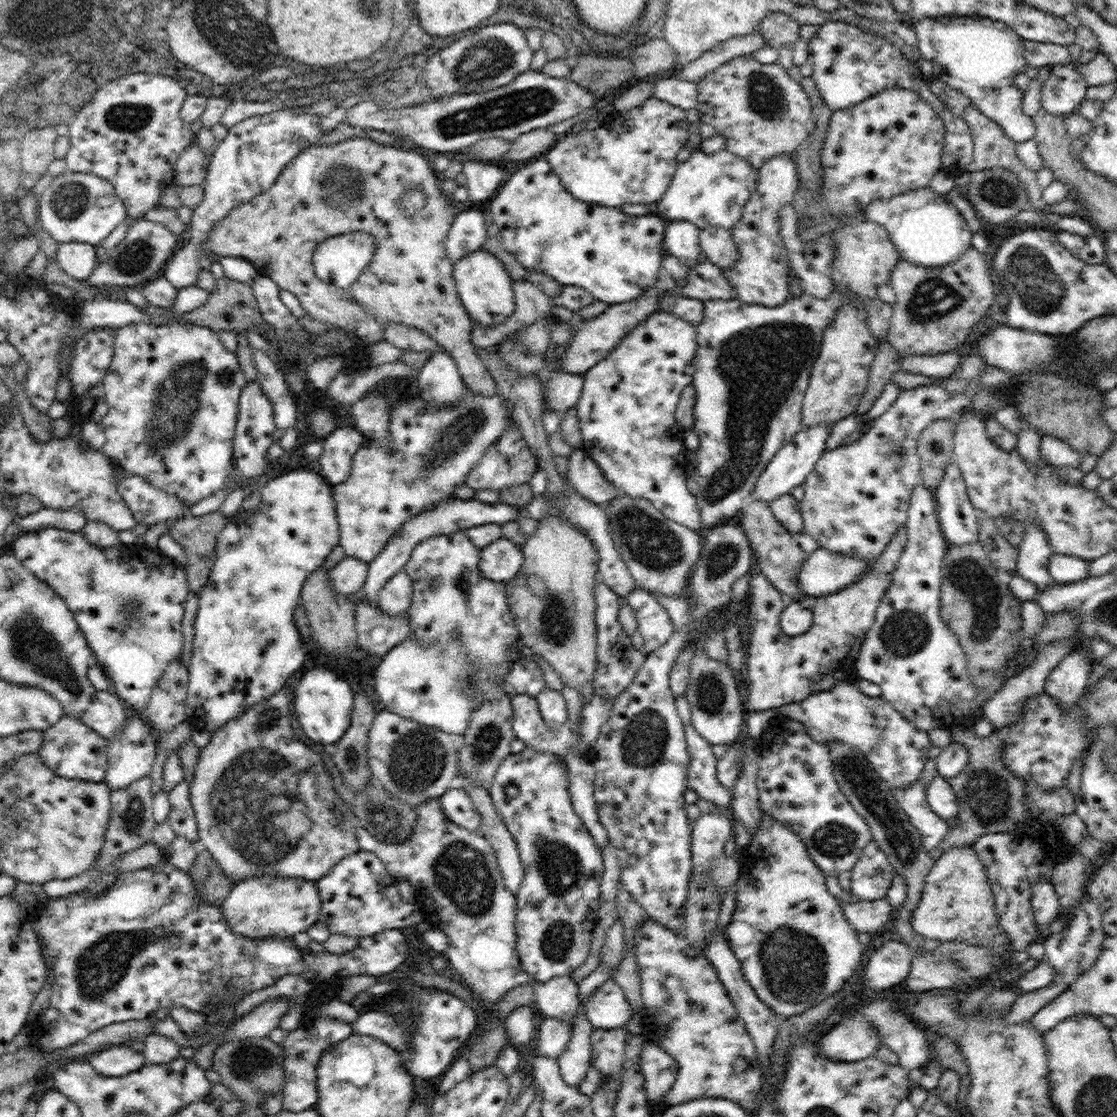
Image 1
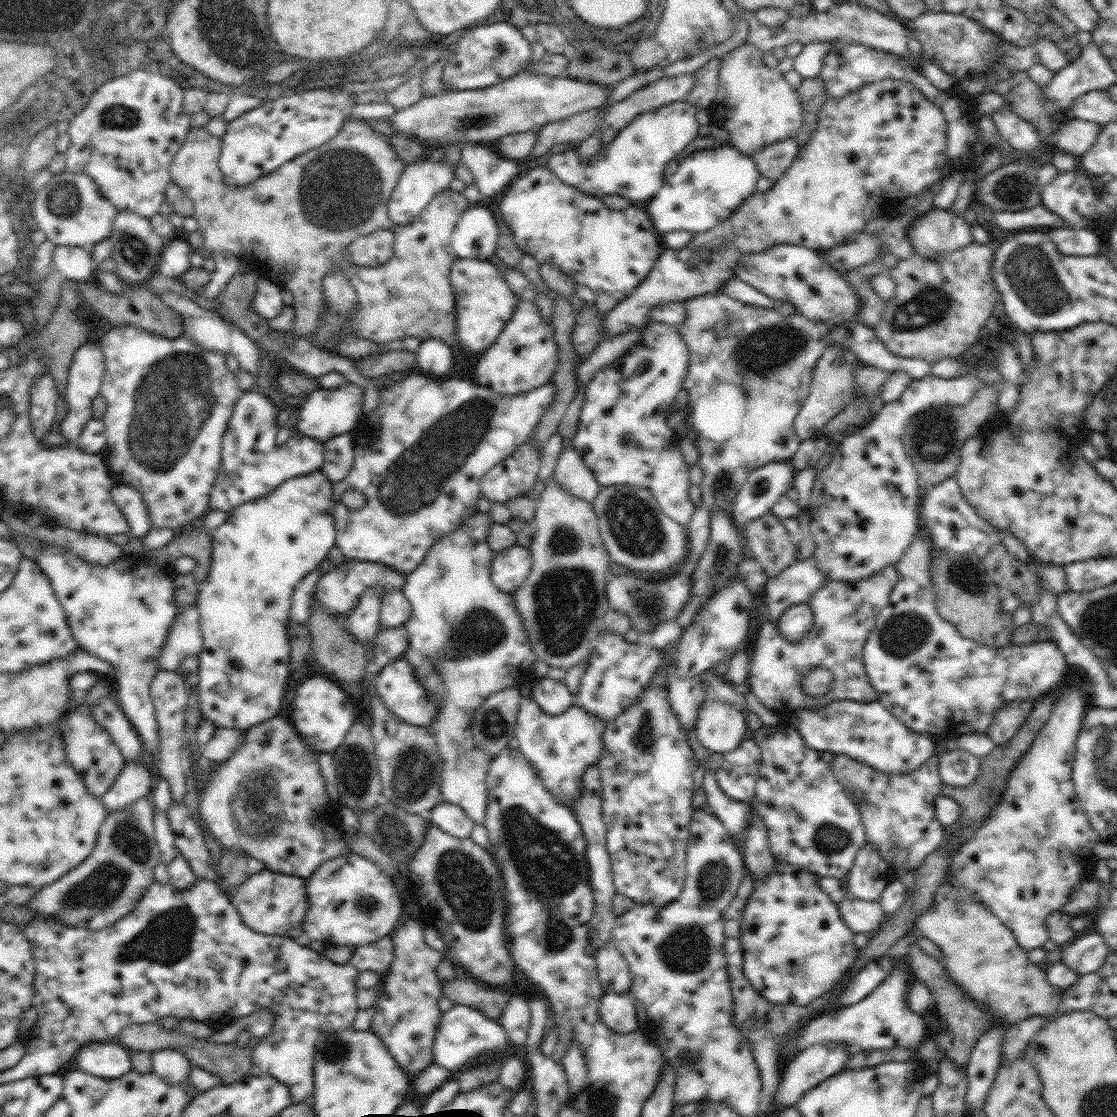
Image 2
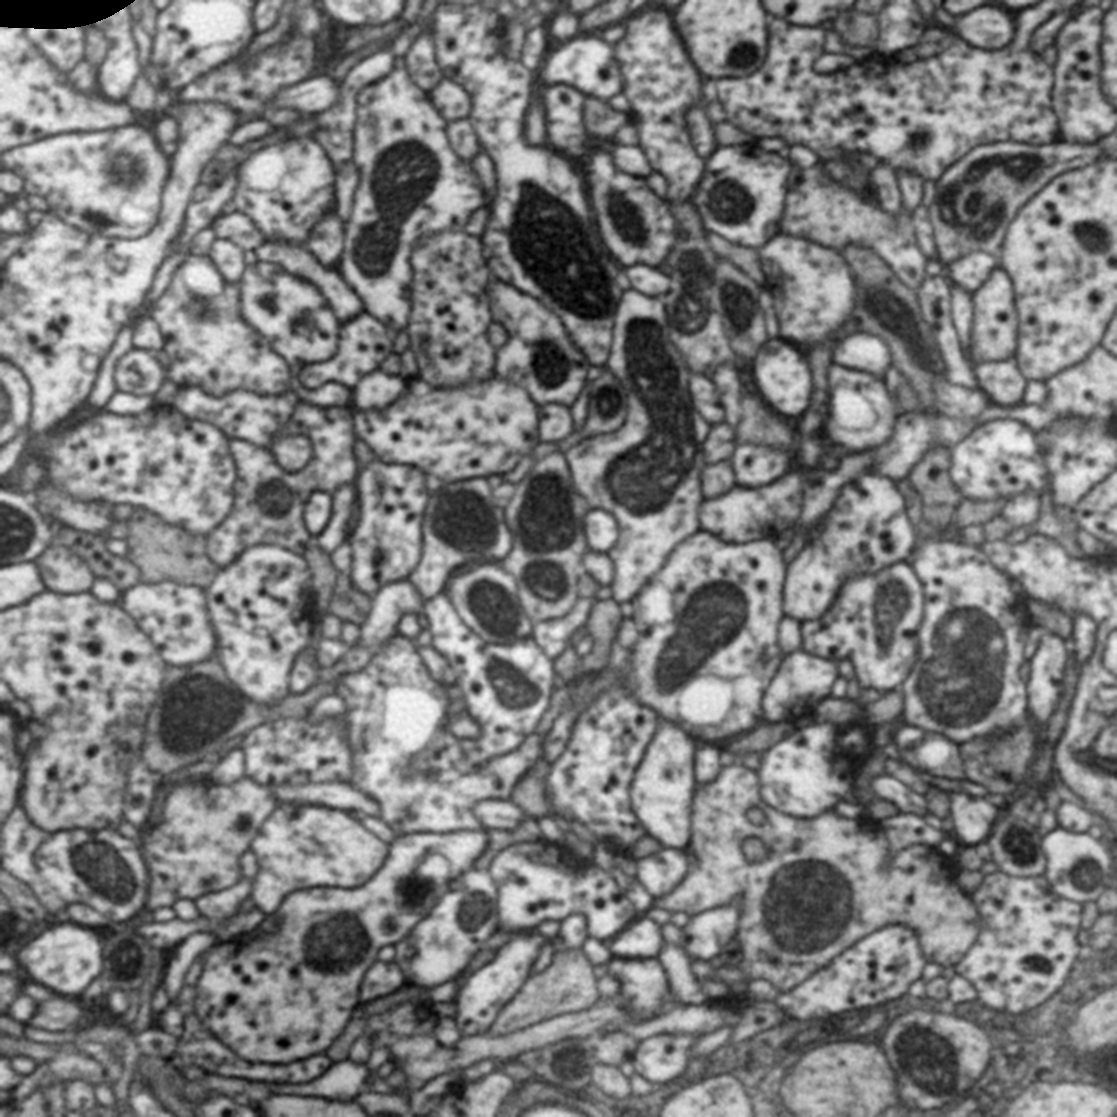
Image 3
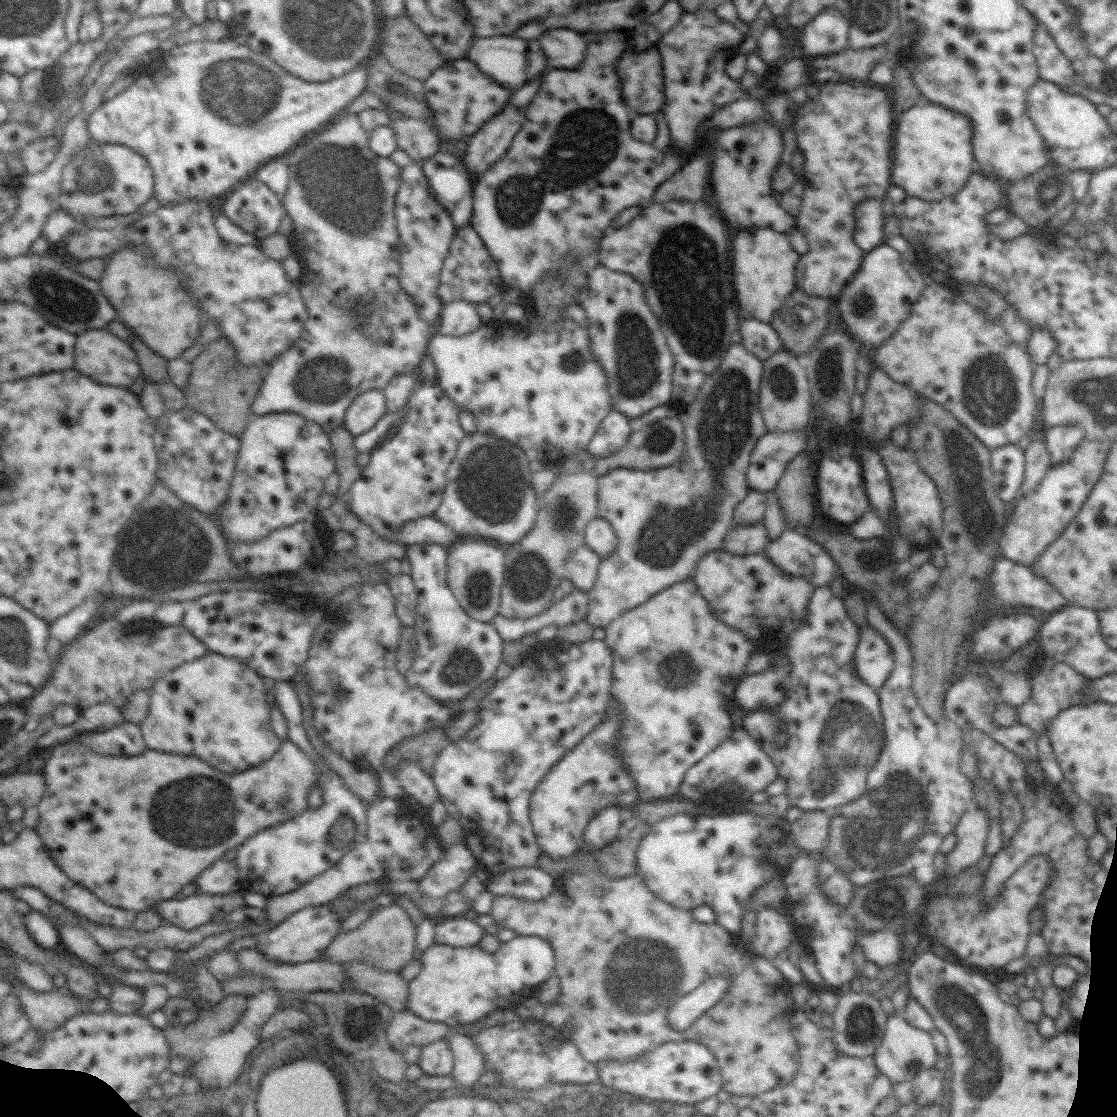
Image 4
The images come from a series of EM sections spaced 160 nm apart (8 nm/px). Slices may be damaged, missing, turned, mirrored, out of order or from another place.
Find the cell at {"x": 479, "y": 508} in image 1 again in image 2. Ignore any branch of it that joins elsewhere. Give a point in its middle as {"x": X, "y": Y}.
{"x": 364, "y": 623}

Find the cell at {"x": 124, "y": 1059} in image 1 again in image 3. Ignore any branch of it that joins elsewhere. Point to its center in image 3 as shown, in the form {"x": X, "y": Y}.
{"x": 987, "y": 28}

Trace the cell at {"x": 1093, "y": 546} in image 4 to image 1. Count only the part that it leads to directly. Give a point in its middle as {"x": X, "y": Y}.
{"x": 42, "y": 827}

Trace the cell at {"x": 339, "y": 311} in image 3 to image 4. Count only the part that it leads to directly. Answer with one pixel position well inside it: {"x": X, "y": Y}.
{"x": 448, "y": 182}

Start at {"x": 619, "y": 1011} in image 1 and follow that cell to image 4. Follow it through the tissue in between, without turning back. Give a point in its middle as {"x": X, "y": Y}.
{"x": 640, "y": 75}

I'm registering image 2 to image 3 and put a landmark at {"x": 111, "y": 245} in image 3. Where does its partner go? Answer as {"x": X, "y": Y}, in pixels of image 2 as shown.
{"x": 979, "y": 907}

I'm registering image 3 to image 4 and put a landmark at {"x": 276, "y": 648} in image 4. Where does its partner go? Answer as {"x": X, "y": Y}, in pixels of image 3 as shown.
{"x": 338, "y": 757}

